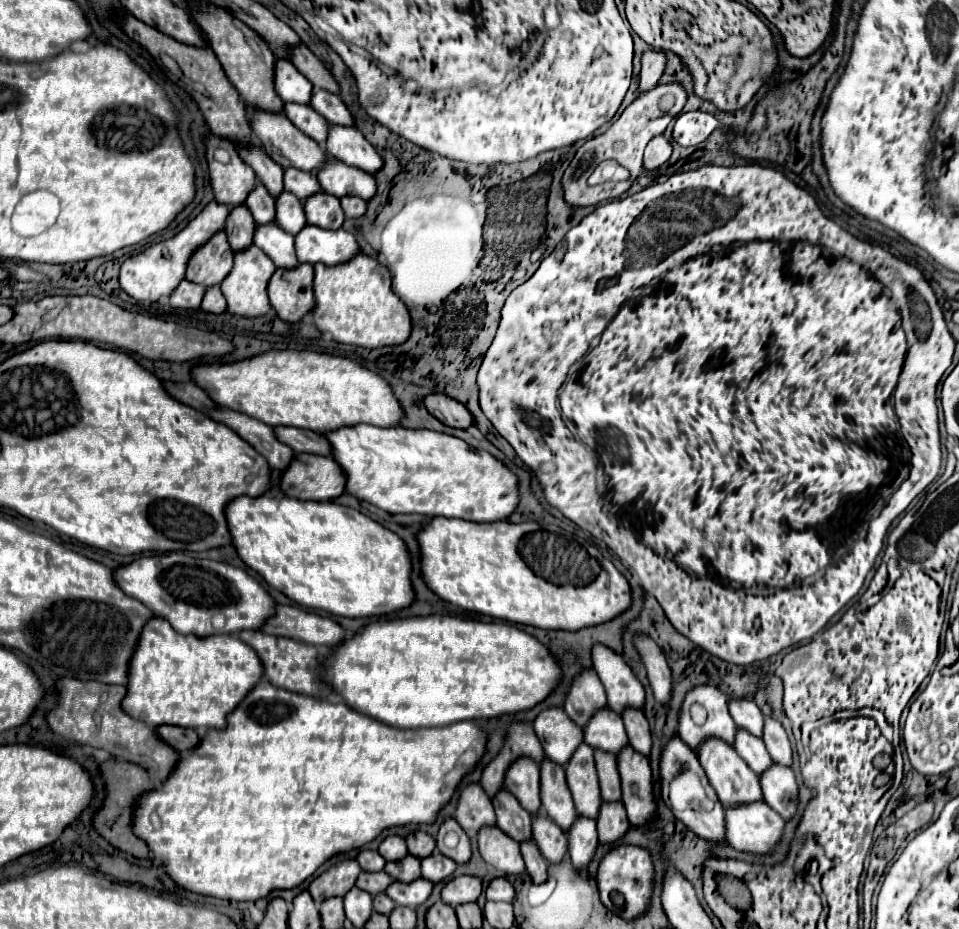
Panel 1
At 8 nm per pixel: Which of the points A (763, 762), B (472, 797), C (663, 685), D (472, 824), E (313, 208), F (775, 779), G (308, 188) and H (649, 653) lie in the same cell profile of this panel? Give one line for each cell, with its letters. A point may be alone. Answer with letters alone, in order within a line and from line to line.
A
B D
C H
E
F
G

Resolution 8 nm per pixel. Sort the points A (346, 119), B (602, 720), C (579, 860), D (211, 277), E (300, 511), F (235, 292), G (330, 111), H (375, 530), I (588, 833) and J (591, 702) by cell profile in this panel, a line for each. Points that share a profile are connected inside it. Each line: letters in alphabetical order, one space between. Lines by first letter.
A G
B
C I
D
E H
F
J

